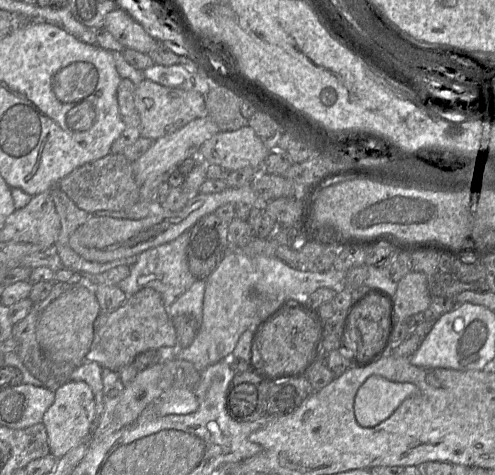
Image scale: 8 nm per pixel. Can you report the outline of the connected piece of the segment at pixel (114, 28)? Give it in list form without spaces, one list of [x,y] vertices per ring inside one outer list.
[[[121,8],[109,12],[105,19],[107,29],[125,48],[142,53],[149,53],[157,44],[157,40]]]

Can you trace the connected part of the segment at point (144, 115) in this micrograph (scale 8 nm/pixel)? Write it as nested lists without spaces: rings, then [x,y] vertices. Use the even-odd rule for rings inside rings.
[[[144,79],[136,86],[134,103],[141,119],[140,135],[154,140],[179,130],[206,113],[204,95],[192,90],[164,86],[149,79]]]

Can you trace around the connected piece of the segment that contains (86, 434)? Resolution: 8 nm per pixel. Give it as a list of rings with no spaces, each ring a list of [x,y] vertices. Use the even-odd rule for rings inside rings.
[[[68,381],[55,391],[55,400],[43,415],[42,423],[48,435],[50,454],[57,459],[82,442],[87,442],[96,424],[95,397],[84,381]]]

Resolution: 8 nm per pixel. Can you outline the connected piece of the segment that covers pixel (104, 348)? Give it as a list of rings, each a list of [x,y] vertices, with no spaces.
[[[143,288],[110,313],[101,312],[93,326],[94,338],[86,361],[95,361],[103,368],[120,371],[134,362],[135,356],[146,350],[174,352],[177,347],[176,331],[161,294],[152,288]]]

